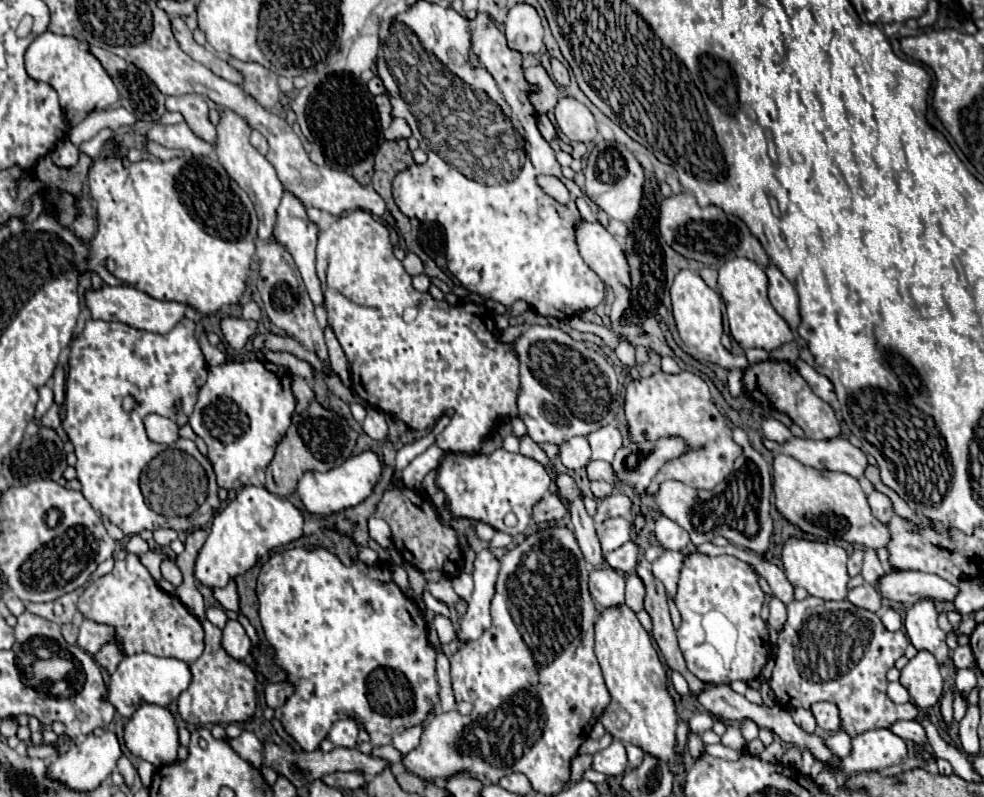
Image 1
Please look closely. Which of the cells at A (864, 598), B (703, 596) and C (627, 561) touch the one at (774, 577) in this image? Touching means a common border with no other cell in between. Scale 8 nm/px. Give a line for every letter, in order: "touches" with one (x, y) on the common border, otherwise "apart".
A: apart
B: touches (724, 554)
C: apart

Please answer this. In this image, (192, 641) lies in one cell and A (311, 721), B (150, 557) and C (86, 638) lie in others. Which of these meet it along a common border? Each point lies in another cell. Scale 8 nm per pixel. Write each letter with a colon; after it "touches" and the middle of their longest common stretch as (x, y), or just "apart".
A: apart
B: touches (147, 569)
C: touches (106, 626)

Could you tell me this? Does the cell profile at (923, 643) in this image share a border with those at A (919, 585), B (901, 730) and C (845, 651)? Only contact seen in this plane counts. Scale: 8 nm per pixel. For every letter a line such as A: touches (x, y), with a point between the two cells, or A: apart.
A: touches (919, 601)
B: apart
C: touches (906, 635)

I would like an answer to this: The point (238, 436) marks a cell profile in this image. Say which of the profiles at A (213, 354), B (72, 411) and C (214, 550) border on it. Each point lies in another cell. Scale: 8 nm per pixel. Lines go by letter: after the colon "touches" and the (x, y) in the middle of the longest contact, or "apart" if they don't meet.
A: touches (219, 365)
B: touches (197, 395)
C: touches (252, 485)

